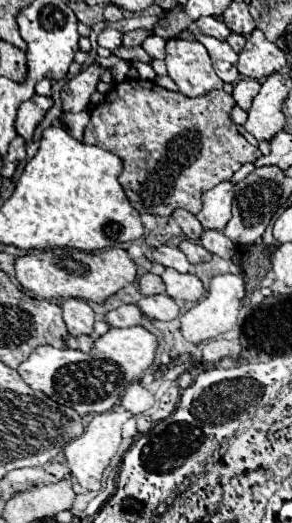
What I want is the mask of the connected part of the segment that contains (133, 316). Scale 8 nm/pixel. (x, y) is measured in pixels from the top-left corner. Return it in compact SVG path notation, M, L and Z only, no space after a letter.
M121 305L113 311L107 313L105 317L109 321L111 327L131 327L131 325L139 325L143 319L143 313L137 305Z

